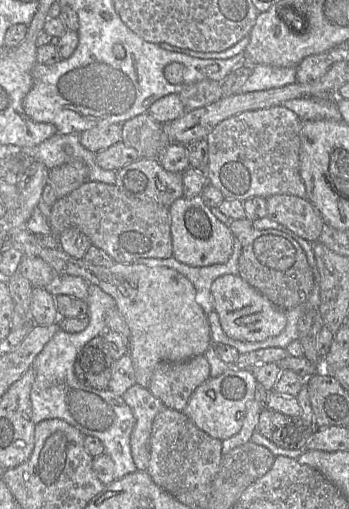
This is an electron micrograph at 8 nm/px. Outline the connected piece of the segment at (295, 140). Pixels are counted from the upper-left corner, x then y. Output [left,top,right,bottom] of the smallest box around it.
[204,105,306,201]

